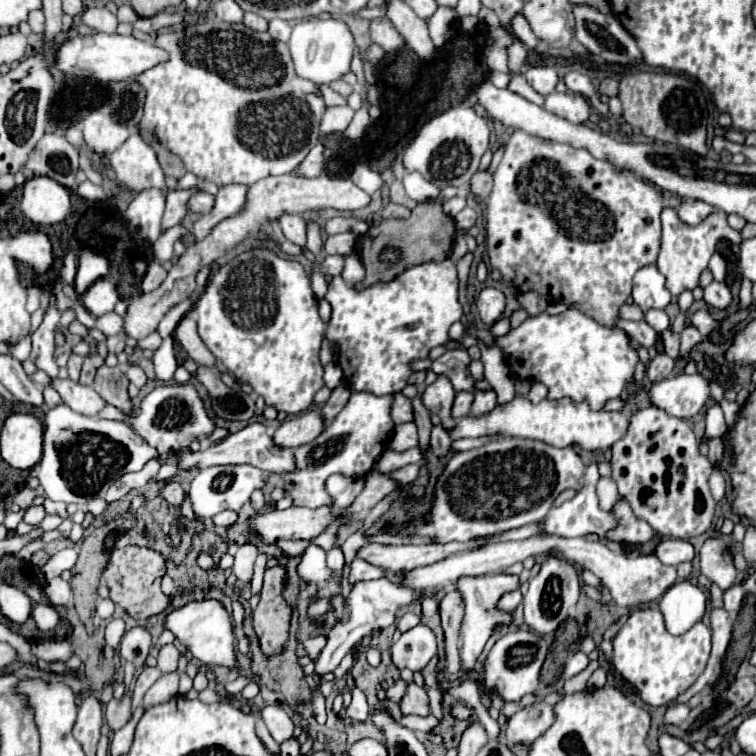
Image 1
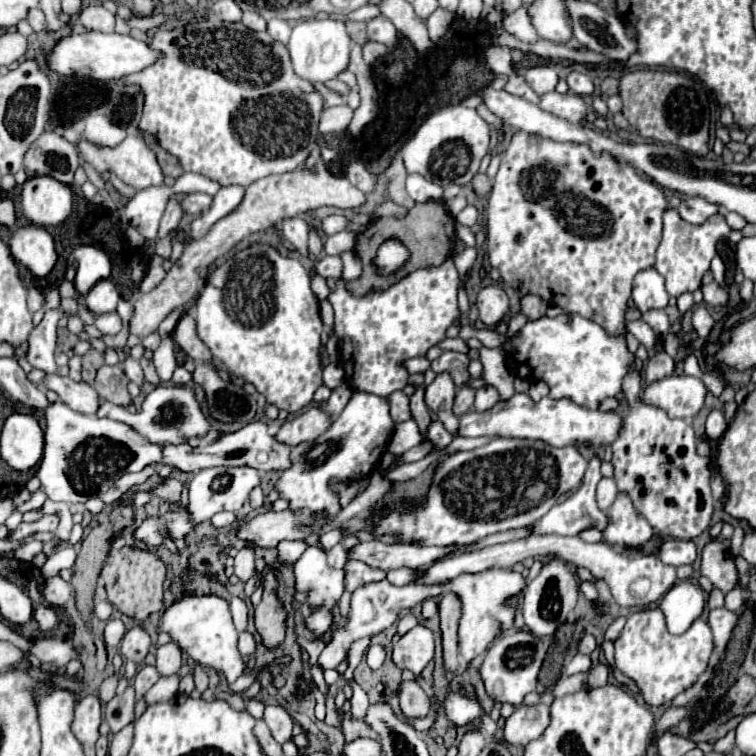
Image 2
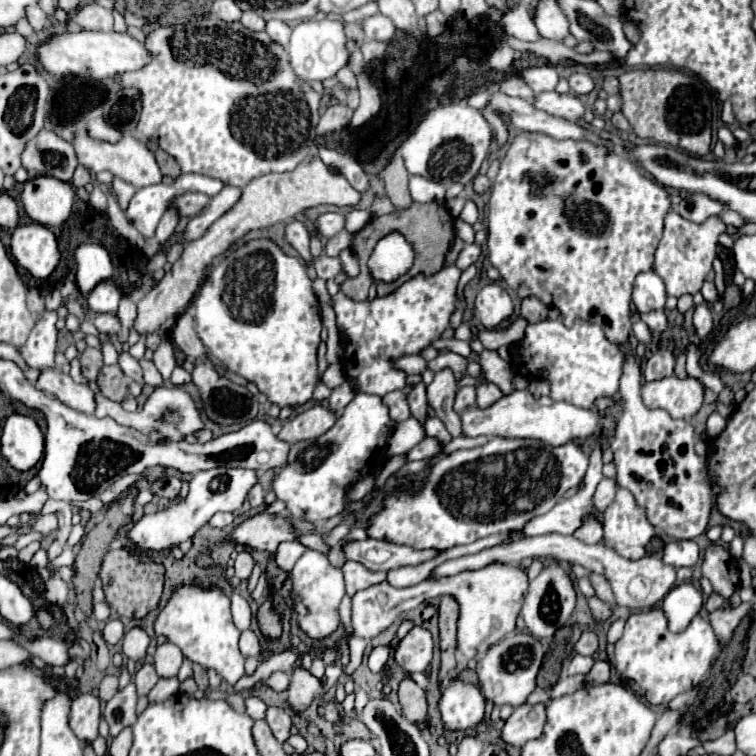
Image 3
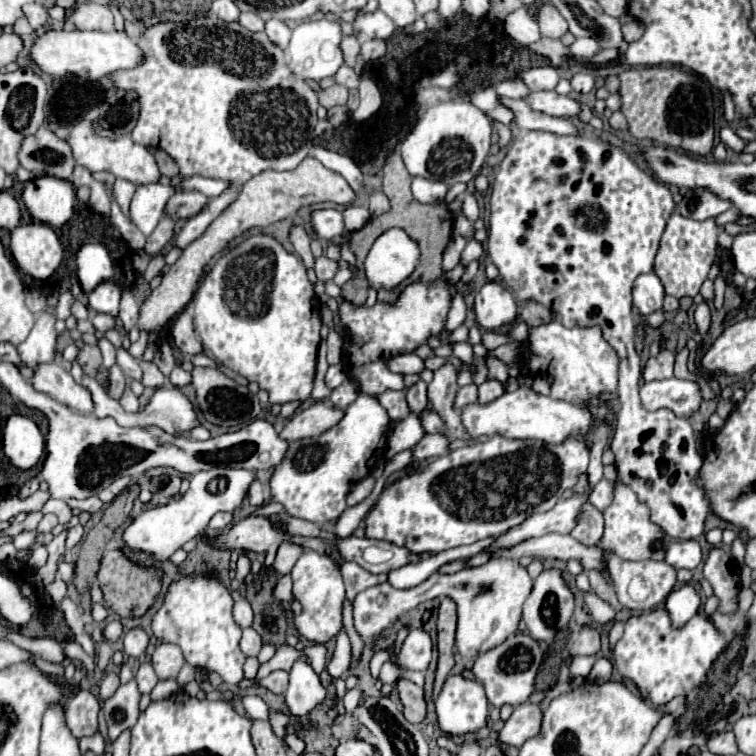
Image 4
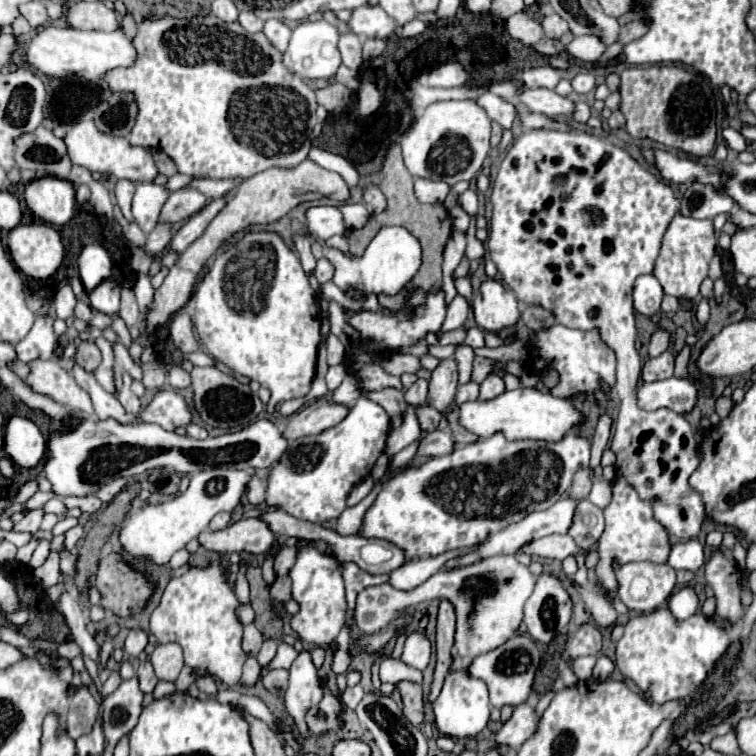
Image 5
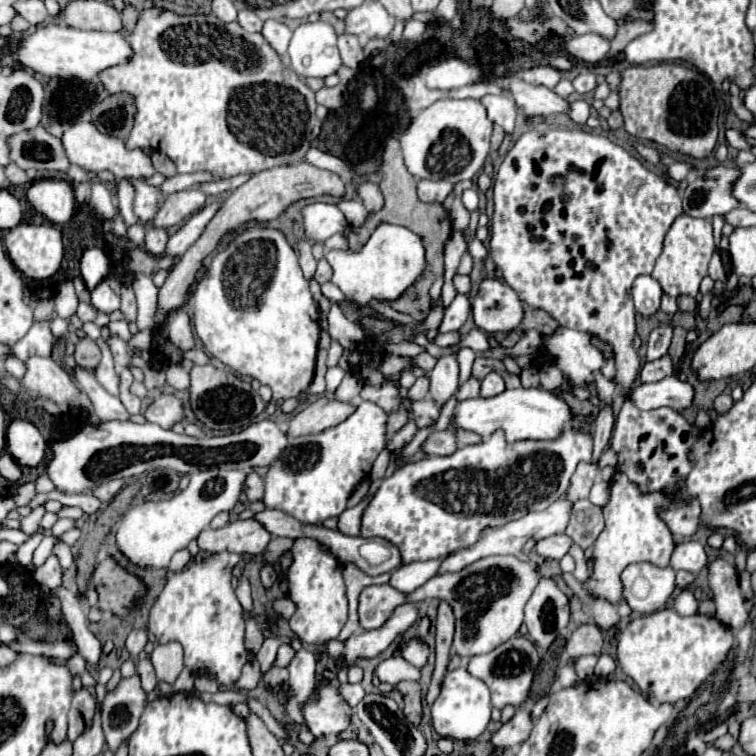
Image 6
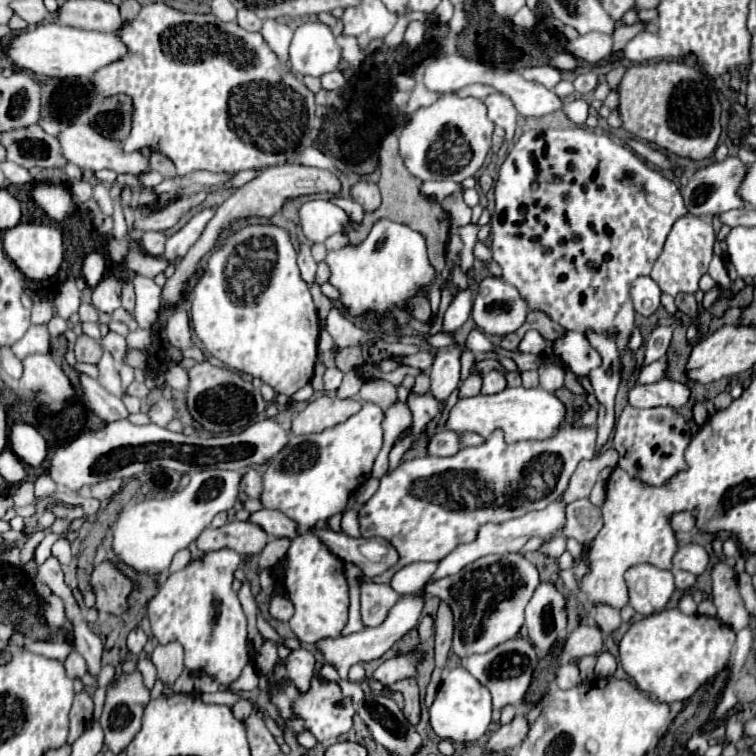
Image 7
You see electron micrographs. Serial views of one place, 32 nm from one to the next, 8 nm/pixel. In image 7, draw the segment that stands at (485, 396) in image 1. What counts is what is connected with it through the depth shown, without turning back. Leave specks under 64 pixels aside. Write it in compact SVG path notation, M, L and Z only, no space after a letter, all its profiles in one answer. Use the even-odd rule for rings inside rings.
M492 370L484 374L484 384L482 384L482 394L496 394L506 388L506 374L500 370Z

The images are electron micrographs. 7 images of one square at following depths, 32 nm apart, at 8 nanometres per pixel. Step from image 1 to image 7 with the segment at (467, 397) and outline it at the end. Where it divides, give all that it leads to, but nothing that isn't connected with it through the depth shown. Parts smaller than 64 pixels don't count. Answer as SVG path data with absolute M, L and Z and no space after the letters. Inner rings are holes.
M472 370L470 376L460 384L460 398L476 396L476 394L480 394L480 388L482 388L482 374Z

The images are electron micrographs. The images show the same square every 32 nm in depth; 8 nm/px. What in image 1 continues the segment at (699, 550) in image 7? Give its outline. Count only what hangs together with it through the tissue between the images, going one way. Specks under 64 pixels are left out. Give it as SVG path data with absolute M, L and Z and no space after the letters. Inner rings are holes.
M662 540L656 548L656 556L662 564L678 566L682 562L694 560L694 546L686 540Z

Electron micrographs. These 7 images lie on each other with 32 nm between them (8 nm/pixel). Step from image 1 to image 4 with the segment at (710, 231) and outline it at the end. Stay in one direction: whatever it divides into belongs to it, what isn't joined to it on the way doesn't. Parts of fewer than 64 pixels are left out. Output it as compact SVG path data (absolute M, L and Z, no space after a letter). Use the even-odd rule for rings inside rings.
M678 212L670 216L660 242L660 250L656 254L656 264L654 264L654 274L662 280L666 294L674 298L684 298L684 296L694 298L700 292L700 286L708 278L710 264L716 256L716 248L718 248L716 240L720 230L722 228L718 228L712 218L698 222L698 220L684 218Z

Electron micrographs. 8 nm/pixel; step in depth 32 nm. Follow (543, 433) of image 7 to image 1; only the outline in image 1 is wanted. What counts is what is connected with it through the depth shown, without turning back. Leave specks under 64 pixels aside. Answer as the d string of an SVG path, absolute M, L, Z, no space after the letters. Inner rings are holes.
M516 396L508 404L498 404L486 416L464 416L458 420L454 428L454 438L476 438L476 436L520 436L542 440L556 448L566 448L578 444L584 450L606 450L616 440L620 440L626 432L628 416L624 412L594 412L588 404L576 404L572 400L548 400L544 398L540 404L532 404L526 396Z

